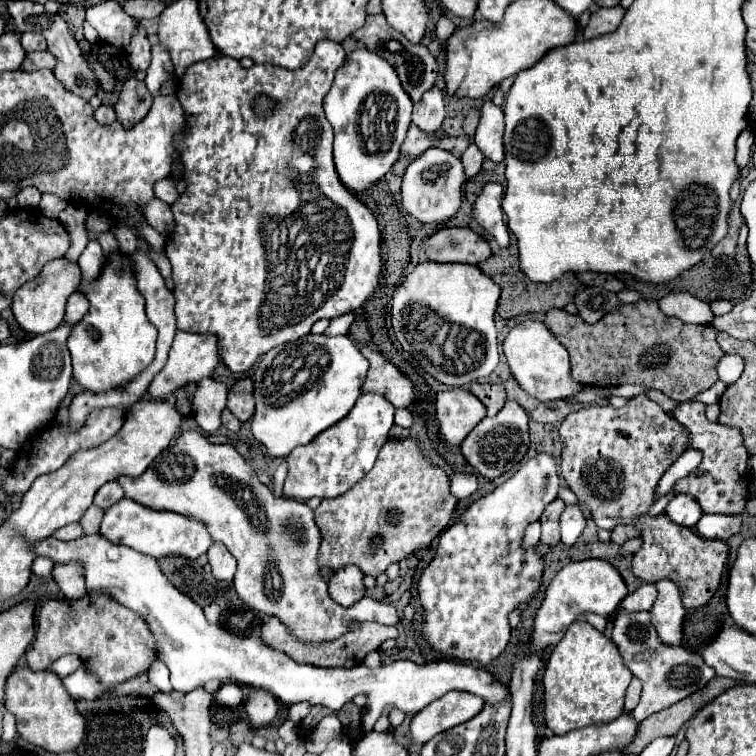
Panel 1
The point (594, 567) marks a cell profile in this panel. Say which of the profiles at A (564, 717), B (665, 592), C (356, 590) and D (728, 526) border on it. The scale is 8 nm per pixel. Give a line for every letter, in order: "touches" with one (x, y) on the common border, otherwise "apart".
A: touches (566, 630)
B: apart
C: apart
D: apart

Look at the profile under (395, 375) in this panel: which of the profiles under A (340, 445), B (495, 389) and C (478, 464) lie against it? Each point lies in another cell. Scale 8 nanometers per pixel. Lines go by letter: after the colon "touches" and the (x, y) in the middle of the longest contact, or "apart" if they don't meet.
A: touches (383, 395)
B: apart
C: apart

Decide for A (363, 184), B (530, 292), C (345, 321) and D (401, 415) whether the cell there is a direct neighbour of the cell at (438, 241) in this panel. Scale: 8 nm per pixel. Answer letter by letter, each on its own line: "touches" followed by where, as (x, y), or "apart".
A: apart
B: touches (490, 253)
C: apart
D: apart

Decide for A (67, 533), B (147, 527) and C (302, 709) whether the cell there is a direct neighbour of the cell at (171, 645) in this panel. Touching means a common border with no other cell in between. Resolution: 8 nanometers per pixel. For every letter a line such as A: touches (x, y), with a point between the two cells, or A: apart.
A: touches (67, 540)
B: touches (128, 546)
C: touches (301, 702)

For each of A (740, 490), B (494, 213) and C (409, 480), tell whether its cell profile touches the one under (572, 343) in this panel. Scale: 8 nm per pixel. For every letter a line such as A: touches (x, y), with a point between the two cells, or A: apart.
A: touches (684, 401)
B: apart
C: apart

